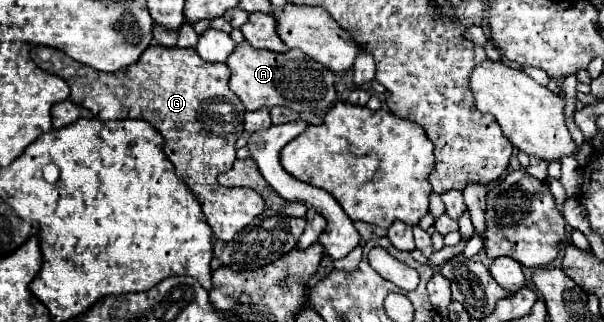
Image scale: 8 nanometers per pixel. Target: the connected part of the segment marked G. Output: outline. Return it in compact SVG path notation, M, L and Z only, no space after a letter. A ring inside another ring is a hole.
M150 44L142 56L140 62L116 70L116 72L98 72L94 68L88 68L84 64L74 62L68 54L50 48L50 46L34 46L30 48L30 58L46 72L52 72L60 78L64 78L70 86L70 100L86 106L94 118L98 120L120 120L120 118L142 118L152 122L152 126L162 134L164 138L164 154L172 160L178 178L192 190L196 200L202 206L202 212L214 232L216 238L228 242L234 238L234 234L242 228L246 228L256 216L264 210L264 200L258 192L252 188L224 188L218 184L216 176L230 170L236 160L236 140L244 132L244 104L238 100L236 94L228 88L230 70L226 64L212 64L204 62L194 48L166 48L160 44Z

